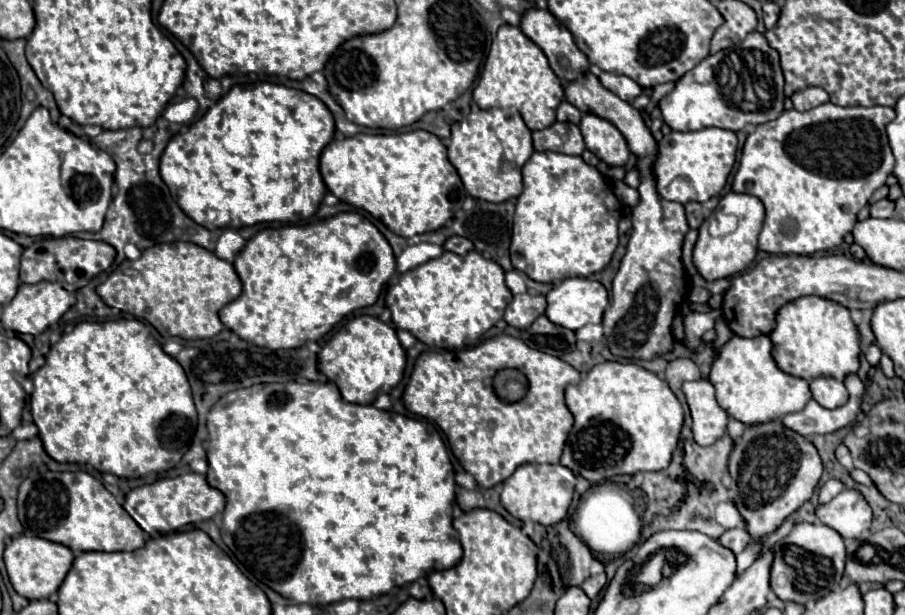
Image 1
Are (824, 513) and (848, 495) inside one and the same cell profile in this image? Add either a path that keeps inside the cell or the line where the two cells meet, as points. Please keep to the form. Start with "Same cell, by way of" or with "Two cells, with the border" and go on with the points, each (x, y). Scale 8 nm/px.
Same cell, by way of (836, 502)

